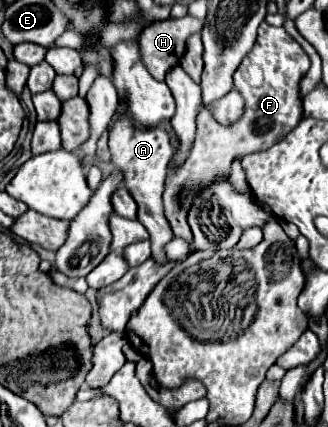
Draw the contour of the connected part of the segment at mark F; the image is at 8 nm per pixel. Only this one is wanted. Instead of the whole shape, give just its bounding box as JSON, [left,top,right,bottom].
[164,22,310,242]

